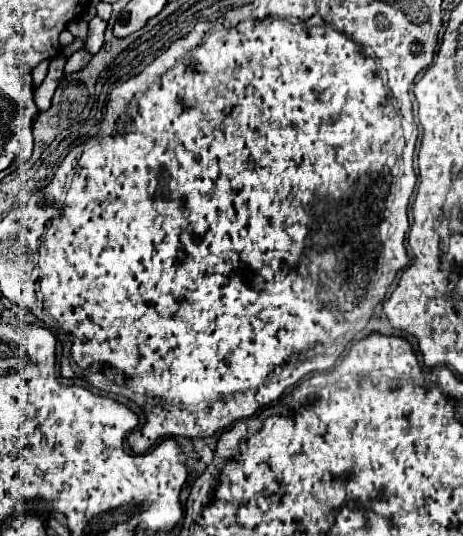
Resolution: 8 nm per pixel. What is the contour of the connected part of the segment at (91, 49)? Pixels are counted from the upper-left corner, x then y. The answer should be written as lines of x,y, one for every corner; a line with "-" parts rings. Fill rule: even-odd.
98,16
94,20
90,20
88,36
86,36
86,46
84,46
84,50
88,54
94,56
102,48
102,44
104,44
104,30
106,30
106,22
104,20
100,20

